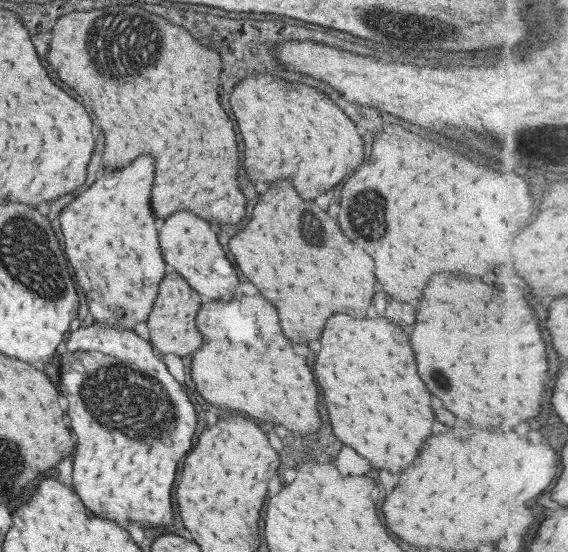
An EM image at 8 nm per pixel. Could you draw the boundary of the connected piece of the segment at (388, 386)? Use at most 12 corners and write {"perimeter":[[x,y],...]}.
{"perimeter":[[332,315],[314,373],[334,435],[402,471],[432,435],[408,335]]}

